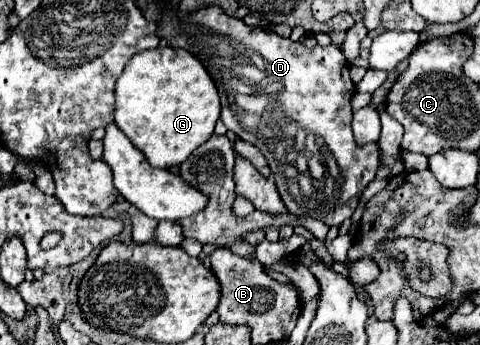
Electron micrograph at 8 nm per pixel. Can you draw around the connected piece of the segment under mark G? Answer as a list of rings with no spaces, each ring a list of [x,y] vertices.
[[[156,47],[152,51],[136,53],[118,77],[114,95],[114,123],[134,143],[134,147],[144,153],[148,163],[158,169],[168,169],[184,163],[196,147],[208,141],[208,137],[214,133],[216,121],[220,119],[220,97],[214,81],[202,63],[184,49],[174,51],[172,47]]]

